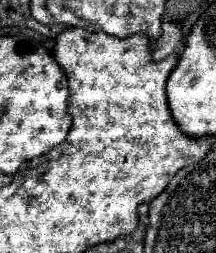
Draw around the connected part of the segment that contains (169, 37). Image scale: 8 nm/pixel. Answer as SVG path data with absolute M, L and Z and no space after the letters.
M164 22L162 24L162 36L160 40L152 42L152 60L164 60L170 54L178 54L180 52L180 44L182 44L182 30L178 24L172 22Z

